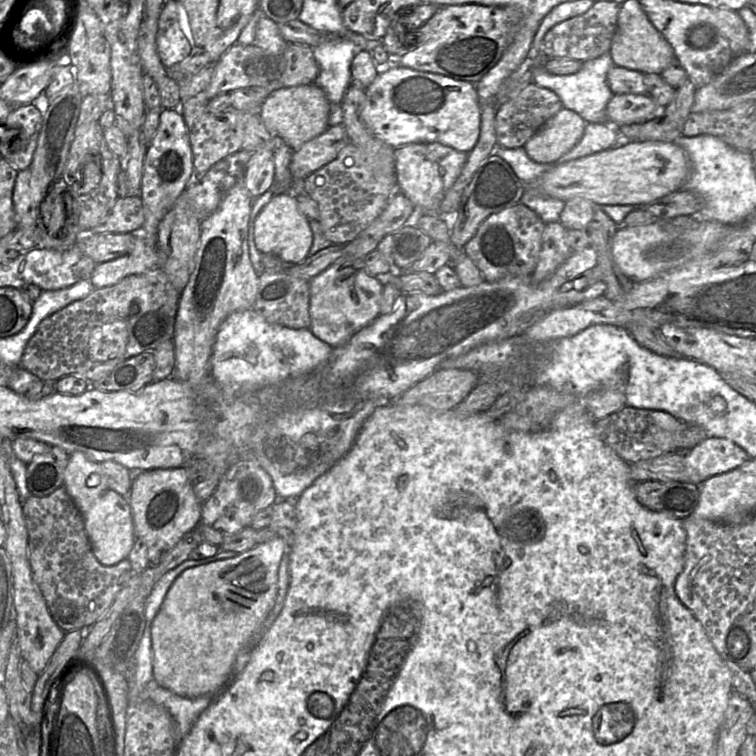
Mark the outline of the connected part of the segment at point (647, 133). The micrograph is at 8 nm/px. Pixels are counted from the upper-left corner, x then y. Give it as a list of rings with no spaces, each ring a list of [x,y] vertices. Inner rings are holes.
[[[687,80],[676,88],[673,100],[661,108],[657,117],[639,124],[618,127],[618,133],[631,142],[675,142],[683,136],[685,122],[691,113],[696,86]]]

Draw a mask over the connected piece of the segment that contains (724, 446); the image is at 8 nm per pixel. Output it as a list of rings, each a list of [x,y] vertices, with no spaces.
[[[707,437],[685,451],[687,483],[701,485],[709,477],[742,466],[750,457],[746,451],[727,438]]]

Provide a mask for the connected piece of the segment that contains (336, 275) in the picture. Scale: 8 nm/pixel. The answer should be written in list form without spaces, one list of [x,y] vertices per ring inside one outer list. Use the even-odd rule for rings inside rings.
[[[343,256],[310,281],[310,331],[333,348],[345,345],[354,334],[380,315],[382,292],[382,283],[366,271],[362,258]]]

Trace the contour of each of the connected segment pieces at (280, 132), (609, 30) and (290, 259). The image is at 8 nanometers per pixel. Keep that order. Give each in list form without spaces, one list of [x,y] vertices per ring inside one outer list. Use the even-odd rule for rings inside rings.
[[[314,83],[275,90],[265,99],[260,110],[260,117],[265,127],[273,135],[281,137],[294,151],[327,130],[329,127],[329,114],[330,103],[325,92]]]
[[[596,1],[584,14],[552,27],[542,41],[543,55],[549,59],[572,59],[581,62],[610,52],[623,1]]]
[[[293,193],[274,195],[255,221],[254,238],[257,249],[278,256],[286,264],[298,264],[309,256],[313,235],[308,218],[300,211]]]

